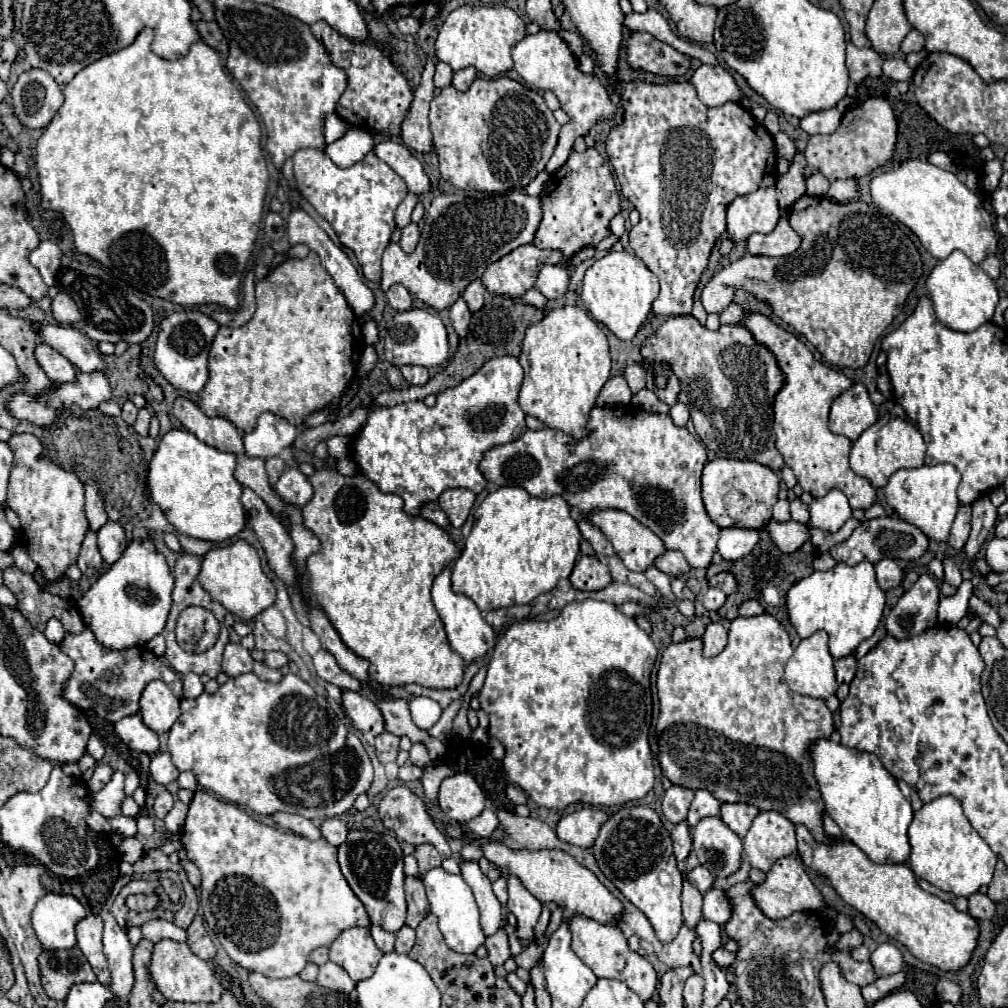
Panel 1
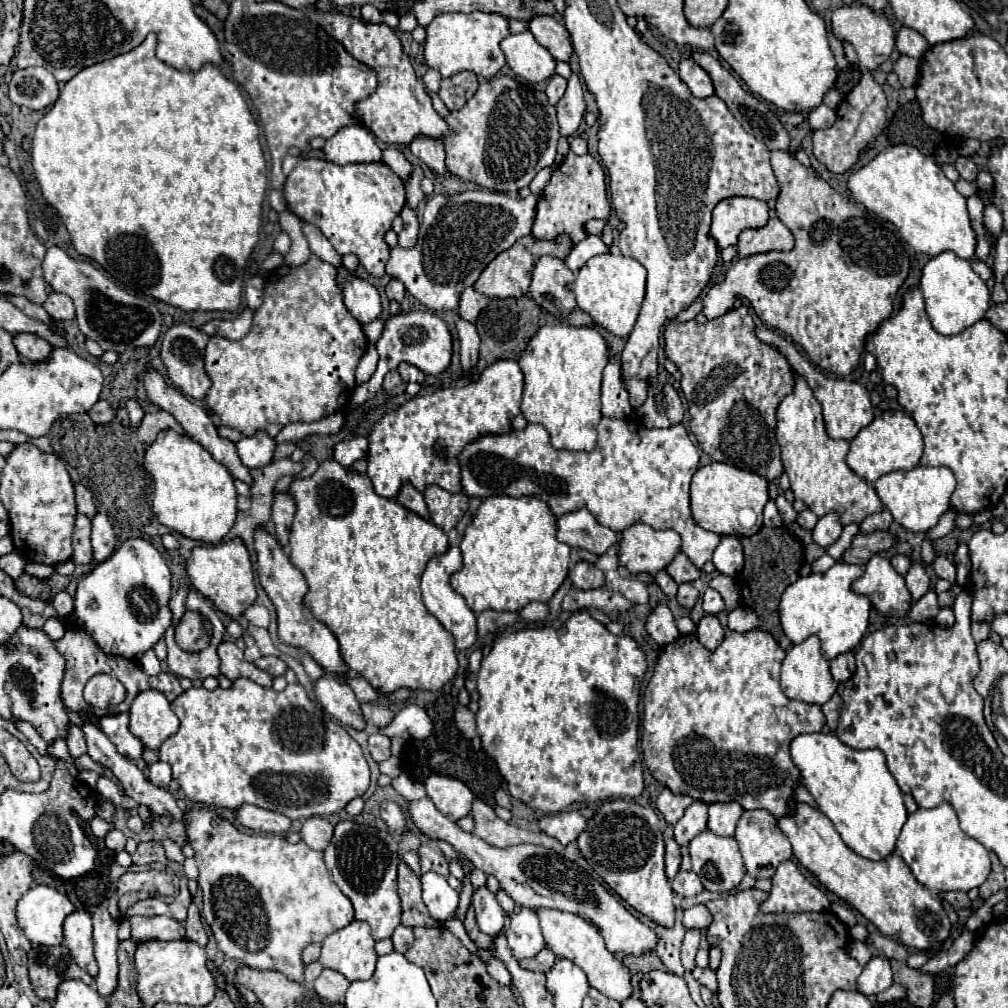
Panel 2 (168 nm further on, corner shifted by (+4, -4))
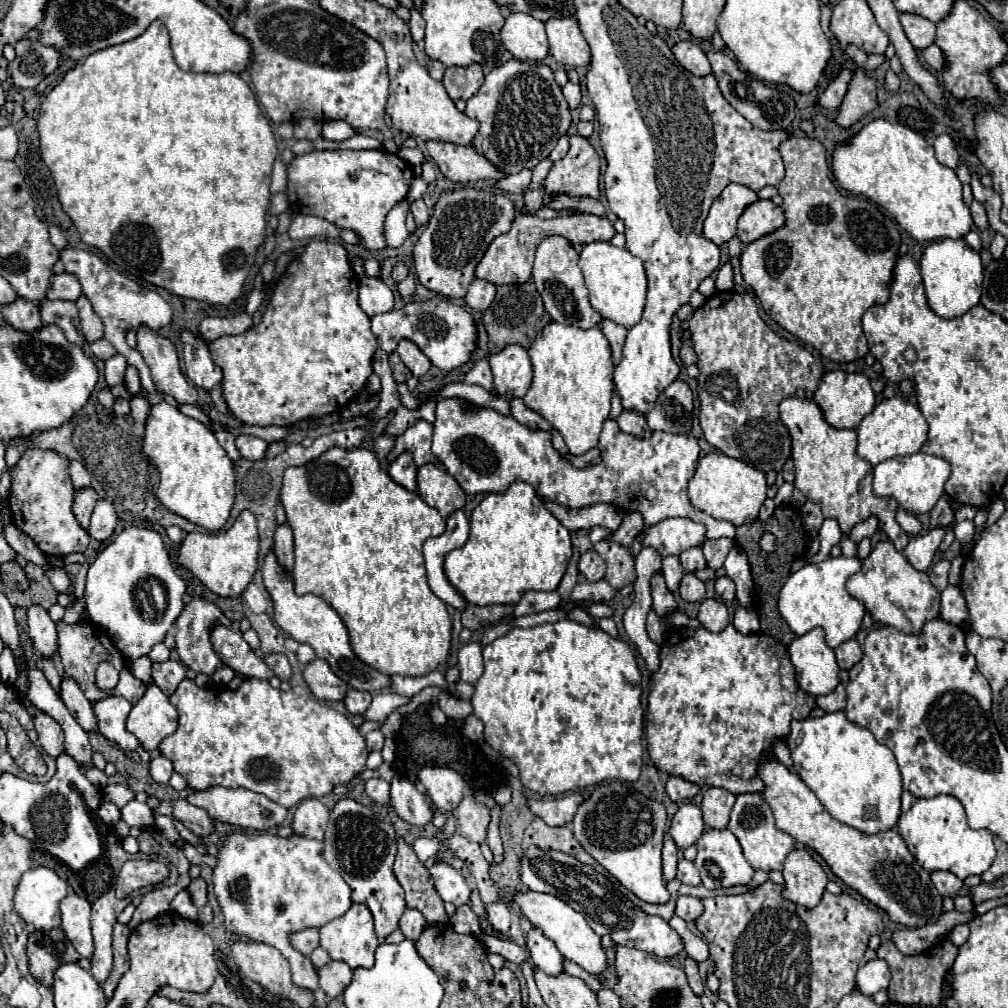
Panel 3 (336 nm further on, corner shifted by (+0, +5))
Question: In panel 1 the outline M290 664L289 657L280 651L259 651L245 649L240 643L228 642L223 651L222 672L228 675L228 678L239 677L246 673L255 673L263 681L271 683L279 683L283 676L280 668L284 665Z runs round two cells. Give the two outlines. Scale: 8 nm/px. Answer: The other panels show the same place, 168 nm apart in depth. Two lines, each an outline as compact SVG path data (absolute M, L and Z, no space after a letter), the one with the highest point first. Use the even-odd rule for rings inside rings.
M228 642L223 651L222 672L226 673L228 678L255 673L263 681L271 683L279 683L283 678L279 669L271 669L264 663L254 660L249 649L234 642Z
M253 650L251 654L254 660L264 663L264 665L271 667L271 669L280 669L284 665L290 664L289 657L280 651Z

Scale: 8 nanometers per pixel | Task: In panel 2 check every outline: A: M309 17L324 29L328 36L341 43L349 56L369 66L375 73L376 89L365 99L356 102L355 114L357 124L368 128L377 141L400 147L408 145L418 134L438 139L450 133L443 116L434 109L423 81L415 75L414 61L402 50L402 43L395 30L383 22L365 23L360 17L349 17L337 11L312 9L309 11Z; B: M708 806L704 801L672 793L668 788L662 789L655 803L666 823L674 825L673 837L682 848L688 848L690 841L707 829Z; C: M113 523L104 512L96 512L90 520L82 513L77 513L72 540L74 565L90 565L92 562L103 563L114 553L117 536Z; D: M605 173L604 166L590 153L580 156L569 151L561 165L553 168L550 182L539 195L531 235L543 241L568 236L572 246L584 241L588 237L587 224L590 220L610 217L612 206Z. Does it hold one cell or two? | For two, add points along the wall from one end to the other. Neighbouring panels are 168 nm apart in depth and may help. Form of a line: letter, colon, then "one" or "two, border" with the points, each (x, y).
A: one
B: two, border (694, 799), (683, 812), (675, 824)
C: two, border (91, 520), (90, 544), (92, 556), (95, 560)
D: one

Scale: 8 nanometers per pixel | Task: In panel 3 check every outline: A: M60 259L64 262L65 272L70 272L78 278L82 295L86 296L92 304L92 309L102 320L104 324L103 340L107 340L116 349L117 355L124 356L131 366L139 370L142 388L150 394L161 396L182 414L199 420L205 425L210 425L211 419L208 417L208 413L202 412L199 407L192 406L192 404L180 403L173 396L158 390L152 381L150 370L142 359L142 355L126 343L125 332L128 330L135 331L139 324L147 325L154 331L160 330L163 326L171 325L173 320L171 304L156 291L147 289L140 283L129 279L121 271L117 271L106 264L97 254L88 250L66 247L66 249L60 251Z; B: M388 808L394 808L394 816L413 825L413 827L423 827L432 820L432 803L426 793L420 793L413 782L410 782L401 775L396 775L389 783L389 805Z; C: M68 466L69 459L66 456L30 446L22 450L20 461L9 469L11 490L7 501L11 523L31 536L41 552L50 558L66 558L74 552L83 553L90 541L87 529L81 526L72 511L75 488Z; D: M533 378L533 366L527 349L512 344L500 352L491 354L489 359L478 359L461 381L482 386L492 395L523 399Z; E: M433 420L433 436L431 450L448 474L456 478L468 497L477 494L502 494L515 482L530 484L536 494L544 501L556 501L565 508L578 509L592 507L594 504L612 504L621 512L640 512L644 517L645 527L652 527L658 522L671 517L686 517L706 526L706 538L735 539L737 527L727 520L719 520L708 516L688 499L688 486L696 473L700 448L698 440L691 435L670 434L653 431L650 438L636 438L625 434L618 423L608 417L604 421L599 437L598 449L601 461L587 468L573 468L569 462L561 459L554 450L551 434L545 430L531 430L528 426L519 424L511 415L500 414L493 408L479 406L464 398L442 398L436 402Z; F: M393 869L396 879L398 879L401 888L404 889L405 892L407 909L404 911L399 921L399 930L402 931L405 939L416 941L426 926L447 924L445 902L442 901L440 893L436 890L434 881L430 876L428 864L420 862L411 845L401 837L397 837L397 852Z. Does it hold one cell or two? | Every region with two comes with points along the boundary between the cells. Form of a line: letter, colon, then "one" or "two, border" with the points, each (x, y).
A: one
B: one
C: one
D: two, border (489, 359), (488, 364), (497, 394)
E: one
F: two, border (407, 908), (417, 909), (428, 924)

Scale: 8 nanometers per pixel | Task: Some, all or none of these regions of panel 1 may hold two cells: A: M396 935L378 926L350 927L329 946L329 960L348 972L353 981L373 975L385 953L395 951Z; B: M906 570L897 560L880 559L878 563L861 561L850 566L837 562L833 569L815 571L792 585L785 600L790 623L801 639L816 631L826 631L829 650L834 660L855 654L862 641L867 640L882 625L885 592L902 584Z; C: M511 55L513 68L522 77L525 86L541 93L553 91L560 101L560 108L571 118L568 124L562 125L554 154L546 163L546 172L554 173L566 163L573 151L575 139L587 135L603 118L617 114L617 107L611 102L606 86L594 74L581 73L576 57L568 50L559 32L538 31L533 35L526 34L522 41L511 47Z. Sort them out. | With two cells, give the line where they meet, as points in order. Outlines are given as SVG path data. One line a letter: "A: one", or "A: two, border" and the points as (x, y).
A: two, border (369, 927), (373, 941), (384, 953)
B: two, border (874, 564), (875, 581), (884, 592)
C: one

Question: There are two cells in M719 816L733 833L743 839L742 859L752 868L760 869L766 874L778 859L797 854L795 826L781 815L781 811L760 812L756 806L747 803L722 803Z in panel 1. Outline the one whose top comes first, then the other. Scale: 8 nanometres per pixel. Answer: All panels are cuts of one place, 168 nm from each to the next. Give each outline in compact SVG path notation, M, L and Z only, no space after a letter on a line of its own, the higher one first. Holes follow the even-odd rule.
M722 803L719 816L733 833L743 839L758 813L761 812L756 806L747 803Z
M761 811L743 837L743 862L765 874L778 859L797 854L795 826L781 811Z

